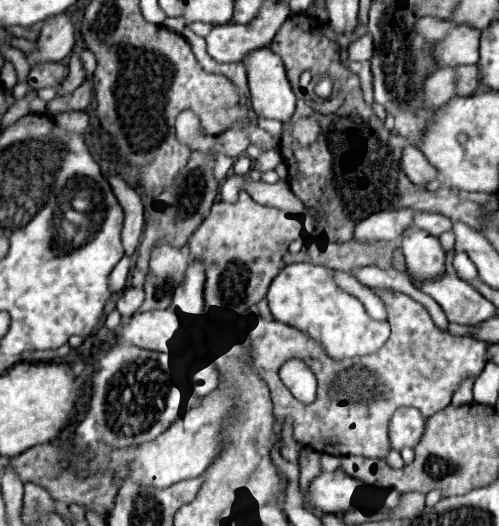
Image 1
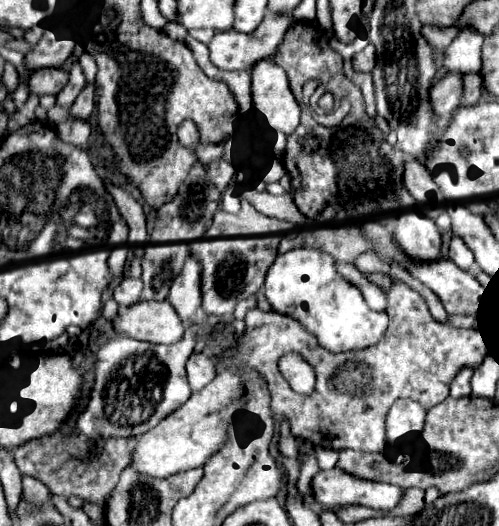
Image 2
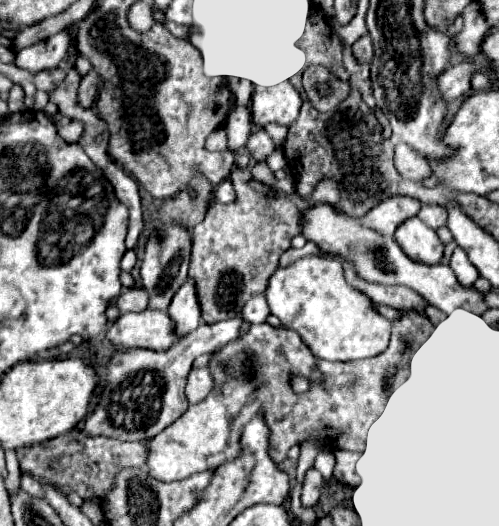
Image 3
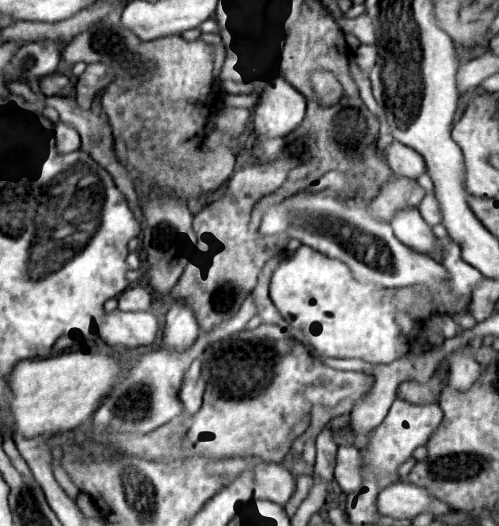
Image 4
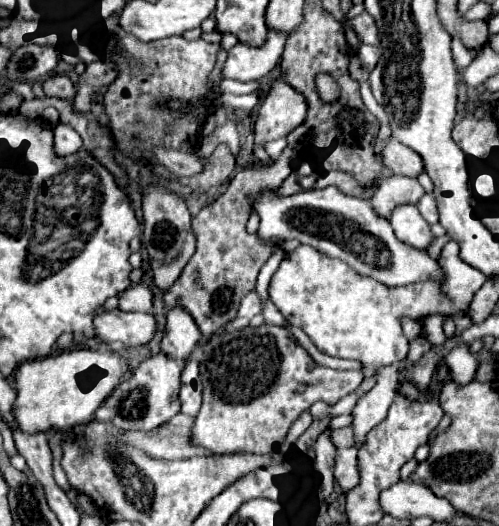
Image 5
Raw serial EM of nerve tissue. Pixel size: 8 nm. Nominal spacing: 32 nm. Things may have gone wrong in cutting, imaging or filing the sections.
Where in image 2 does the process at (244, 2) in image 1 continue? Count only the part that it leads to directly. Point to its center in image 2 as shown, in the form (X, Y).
(252, 2)

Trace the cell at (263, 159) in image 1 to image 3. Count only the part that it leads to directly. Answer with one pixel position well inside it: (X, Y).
(276, 161)

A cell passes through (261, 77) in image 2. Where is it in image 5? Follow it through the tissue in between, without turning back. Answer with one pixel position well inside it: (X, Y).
(282, 112)

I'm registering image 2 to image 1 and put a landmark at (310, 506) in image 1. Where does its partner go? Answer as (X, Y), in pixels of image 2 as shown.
(309, 502)

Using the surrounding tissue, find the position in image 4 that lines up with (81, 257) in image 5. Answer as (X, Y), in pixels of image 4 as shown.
(81, 257)

